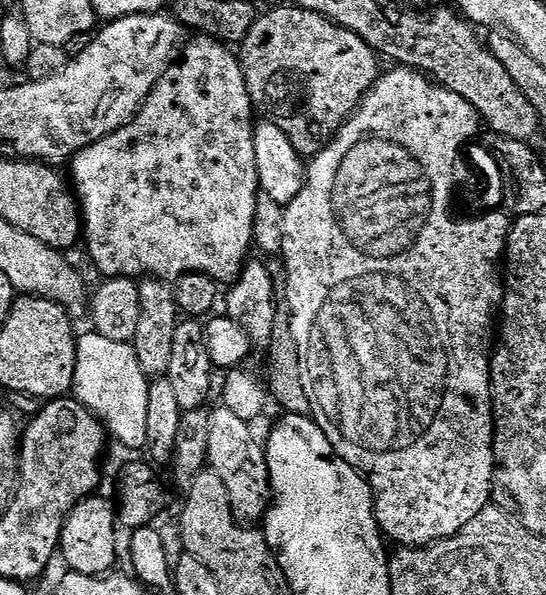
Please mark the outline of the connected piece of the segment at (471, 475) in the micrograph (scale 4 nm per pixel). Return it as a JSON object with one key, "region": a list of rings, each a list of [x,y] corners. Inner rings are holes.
{"region":[[[403,67],[393,68],[393,73],[385,72],[380,80],[373,85],[372,90],[365,95],[361,101],[359,109],[345,121],[342,128],[336,132],[335,137],[315,154],[307,162],[306,172],[304,175],[304,186],[298,195],[289,205],[283,206],[284,218],[281,221],[281,249],[280,253],[284,257],[284,273],[288,276],[288,305],[292,308],[292,317],[287,318],[287,323],[293,329],[294,344],[297,348],[299,370],[302,377],[302,386],[305,387],[306,397],[310,403],[310,416],[315,421],[316,426],[324,432],[326,439],[336,448],[336,453],[346,463],[353,465],[361,477],[368,482],[372,489],[372,495],[376,502],[376,521],[380,525],[380,532],[389,542],[397,541],[395,544],[400,547],[423,547],[430,545],[434,541],[441,541],[447,537],[452,537],[474,515],[482,512],[492,501],[492,479],[496,468],[496,452],[492,449],[492,440],[496,434],[494,422],[492,419],[492,367],[490,364],[490,346],[494,341],[494,326],[498,321],[498,307],[504,303],[504,282],[502,280],[502,262],[506,257],[506,242],[508,240],[508,231],[510,228],[510,217],[501,211],[489,211],[486,219],[477,221],[452,221],[449,216],[449,198],[452,192],[452,185],[456,185],[456,173],[460,173],[460,161],[457,158],[458,147],[469,144],[472,137],[479,129],[482,129],[482,122],[479,115],[462,99],[462,95],[454,95],[454,91],[445,89],[429,78],[419,74],[415,69],[405,69]]]}

